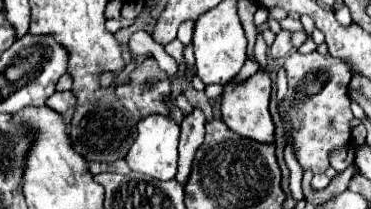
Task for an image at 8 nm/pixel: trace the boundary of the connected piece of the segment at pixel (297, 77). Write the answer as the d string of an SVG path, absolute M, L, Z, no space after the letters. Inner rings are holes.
M318 51L302 55L292 53L284 61L288 77L288 95L280 105L280 115L286 125L286 117L292 125L292 141L296 145L296 157L302 169L312 169L314 173L324 173L328 169L328 153L350 141L350 121L354 119L350 111L350 99L346 95L346 83L350 81L350 65L330 53L320 55Z

